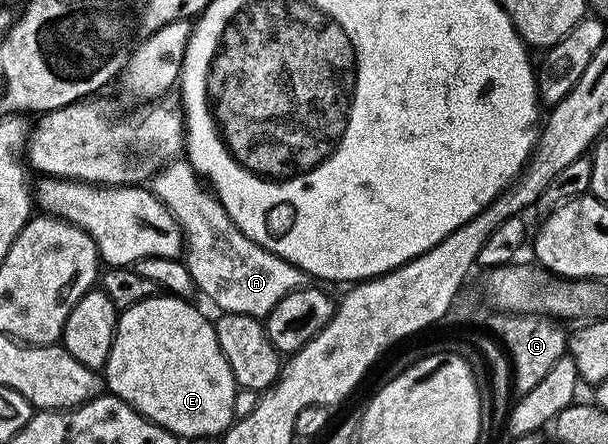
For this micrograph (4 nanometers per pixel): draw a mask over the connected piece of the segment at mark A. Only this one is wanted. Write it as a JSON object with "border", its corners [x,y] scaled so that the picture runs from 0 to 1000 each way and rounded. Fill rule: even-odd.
{"border":[[[289,358],[262,392],[255,394],[248,423],[303,518],[304,592],[321,635],[322,651],[332,658],[359,691],[365,705],[410,709],[434,718],[449,691],[469,667],[490,649],[507,642],[508,622],[498,608],[475,595],[434,554],[410,541],[382,500],[352,435],[329,405],[314,367],[306,358]]]}

